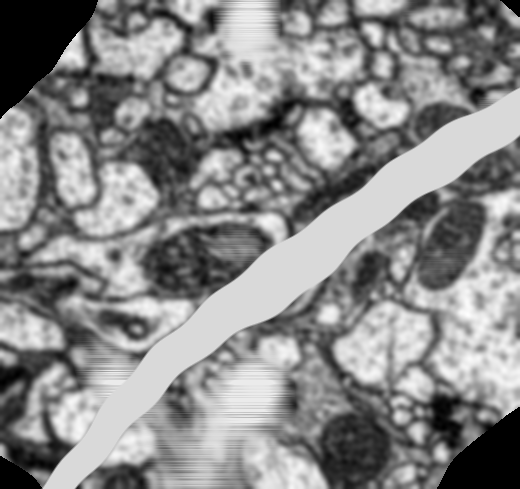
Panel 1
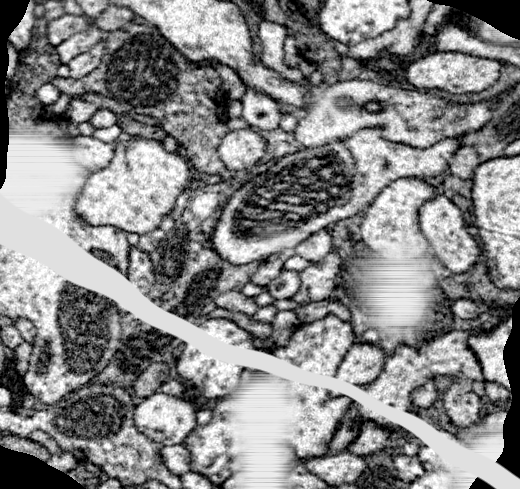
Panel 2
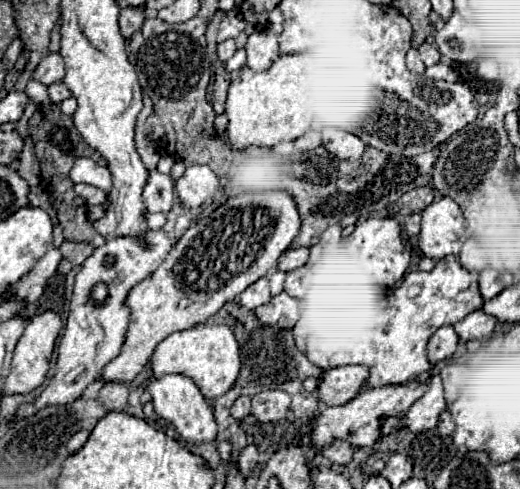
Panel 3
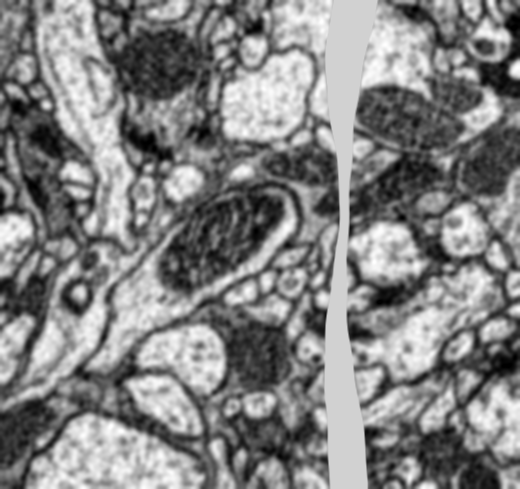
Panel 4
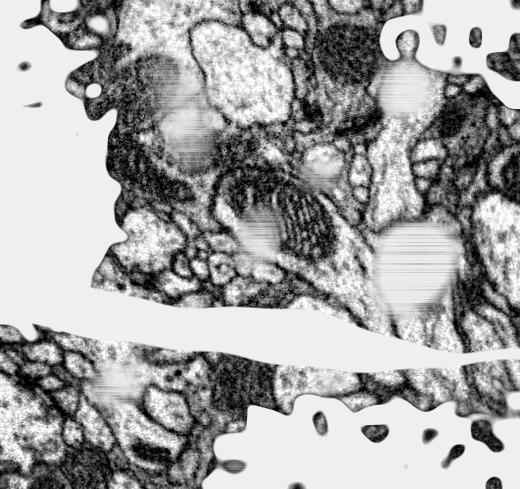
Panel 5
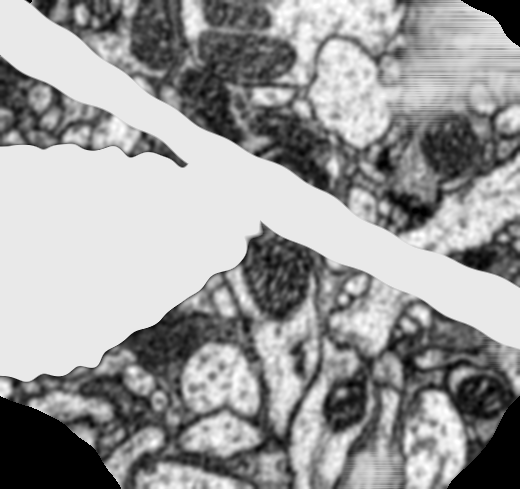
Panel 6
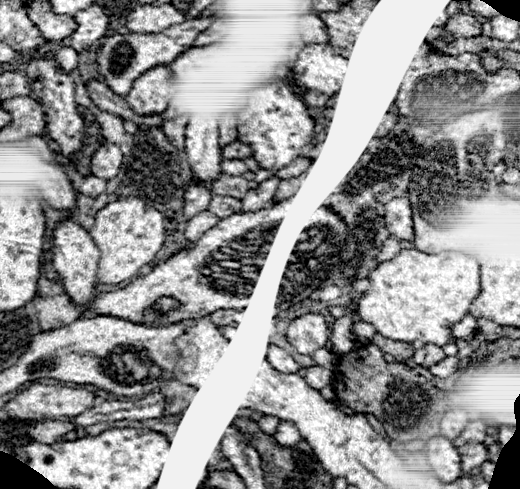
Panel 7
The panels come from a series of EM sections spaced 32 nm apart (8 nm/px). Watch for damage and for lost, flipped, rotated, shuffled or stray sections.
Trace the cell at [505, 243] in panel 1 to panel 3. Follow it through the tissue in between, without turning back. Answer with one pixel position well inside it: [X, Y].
[414, 65]

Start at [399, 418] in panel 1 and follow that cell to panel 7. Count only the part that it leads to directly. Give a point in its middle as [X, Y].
[433, 354]

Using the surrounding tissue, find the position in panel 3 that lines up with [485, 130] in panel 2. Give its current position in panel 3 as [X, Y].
[73, 404]

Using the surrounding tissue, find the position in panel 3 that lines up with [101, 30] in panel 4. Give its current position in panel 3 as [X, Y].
[121, 32]

